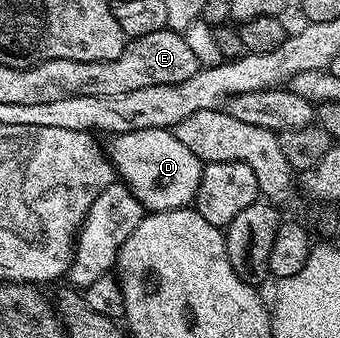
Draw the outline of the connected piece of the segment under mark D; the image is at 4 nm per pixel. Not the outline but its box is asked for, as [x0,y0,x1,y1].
[109,129,204,213]

